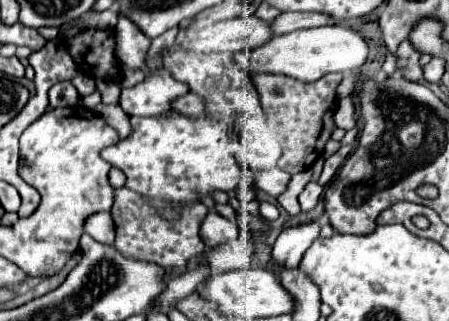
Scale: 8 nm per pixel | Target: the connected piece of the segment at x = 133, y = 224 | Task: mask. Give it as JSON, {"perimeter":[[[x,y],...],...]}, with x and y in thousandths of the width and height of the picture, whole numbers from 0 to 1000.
{"perimeter":[[[263,586],[254,598],[254,642],[249,642],[249,685],[258,698],[258,748],[254,773],[294,810],[343,816],[361,835],[412,835],[414,822],[437,791],[445,791],[459,766],[445,741],[445,704],[459,679],[463,648],[454,636],[428,636],[405,660],[405,685],[388,698],[370,698],[339,648],[325,648],[325,623],[285,586]]]}

